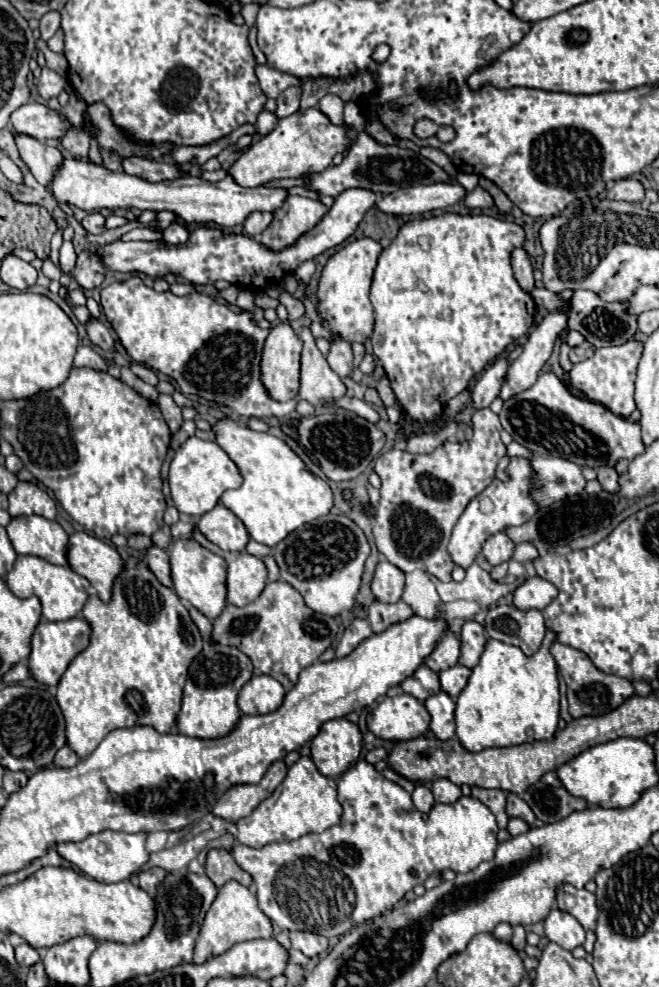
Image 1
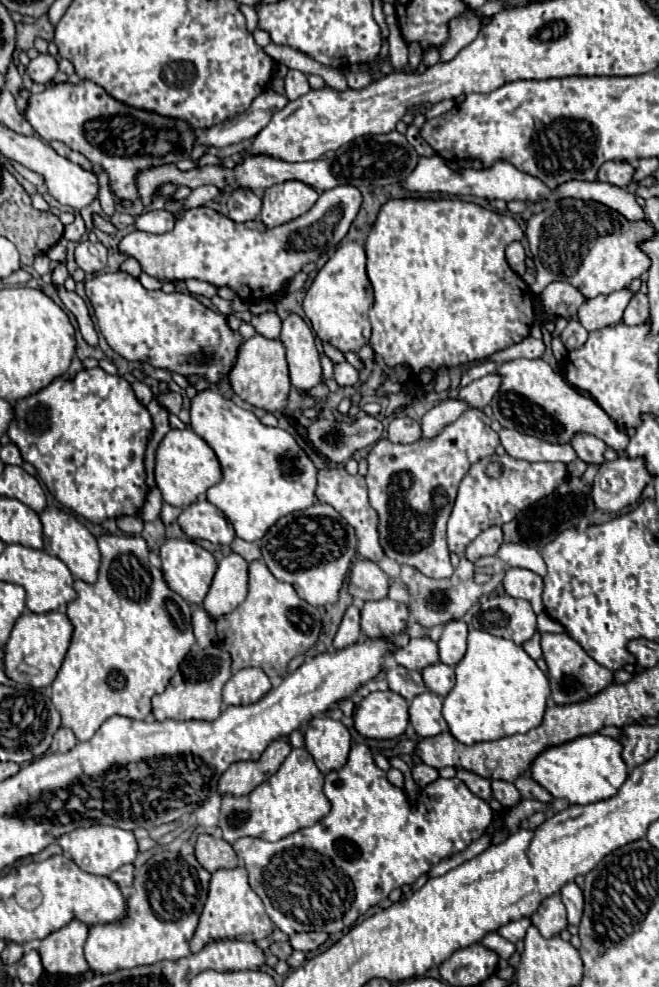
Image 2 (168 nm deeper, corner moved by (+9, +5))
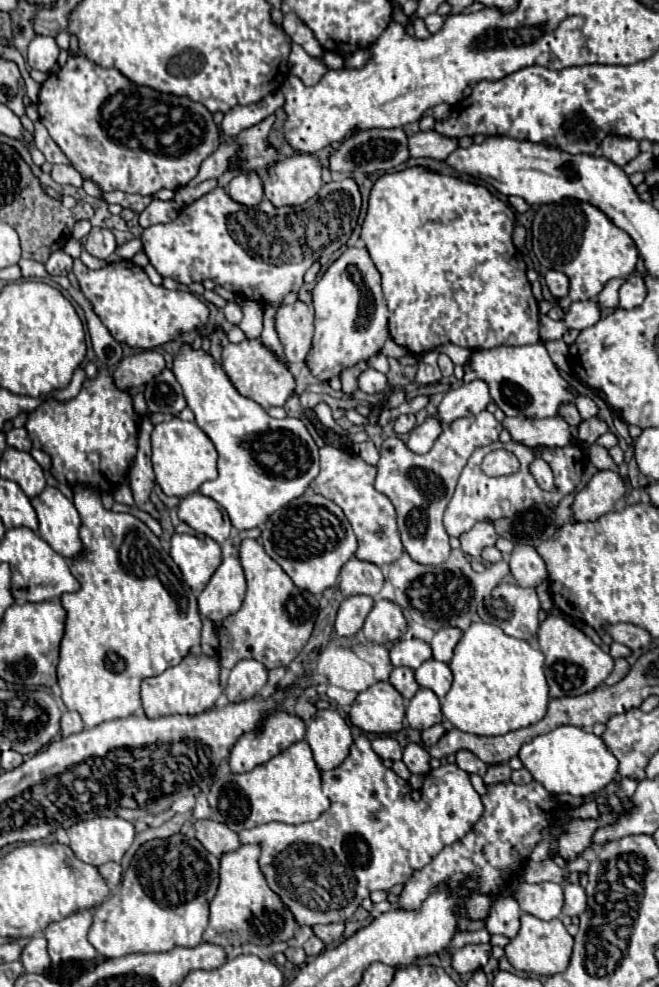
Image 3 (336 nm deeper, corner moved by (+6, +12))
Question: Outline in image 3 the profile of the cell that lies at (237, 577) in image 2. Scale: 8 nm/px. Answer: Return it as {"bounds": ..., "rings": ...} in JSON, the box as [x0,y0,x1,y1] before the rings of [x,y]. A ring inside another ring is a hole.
{"bounds":[198,557,246,623],"rings":[[[226,557],[216,569],[206,589],[198,595],[198,611],[202,617],[222,623],[228,615],[238,611],[246,593],[246,579],[238,557]]]}

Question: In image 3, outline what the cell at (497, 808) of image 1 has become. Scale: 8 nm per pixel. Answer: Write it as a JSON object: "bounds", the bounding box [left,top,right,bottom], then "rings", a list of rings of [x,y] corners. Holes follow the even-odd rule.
{"bounds":[456,751,486,775],"rings":[[[458,751],[456,753],[456,765],[460,765],[460,769],[466,771],[466,773],[478,773],[478,775],[484,775],[486,773],[486,763],[482,763],[470,751]]]}

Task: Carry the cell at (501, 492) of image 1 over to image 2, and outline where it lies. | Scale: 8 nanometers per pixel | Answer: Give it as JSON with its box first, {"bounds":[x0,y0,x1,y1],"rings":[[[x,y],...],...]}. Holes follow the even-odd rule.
{"bounds":[447,454,567,556],"rings":[[[493,454],[479,460],[475,466],[471,466],[469,474],[461,480],[461,486],[457,492],[457,500],[447,524],[449,550],[461,556],[479,532],[483,532],[493,524],[501,526],[505,522],[511,522],[511,518],[515,518],[517,512],[549,496],[559,484],[563,484],[565,478],[567,478],[567,470],[565,470],[565,464],[561,462],[525,462],[525,460],[515,460],[509,454],[503,454],[503,456]],[[489,462],[501,464],[501,474],[497,478],[487,476],[485,470]]]}

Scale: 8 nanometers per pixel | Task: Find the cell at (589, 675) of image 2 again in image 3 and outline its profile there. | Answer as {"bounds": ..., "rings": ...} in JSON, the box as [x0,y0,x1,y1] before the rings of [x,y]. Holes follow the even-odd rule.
{"bounds":[538,607,614,697],"rings":[[[552,607],[548,617],[540,623],[538,629],[538,647],[544,653],[544,675],[550,687],[550,697],[576,697],[596,689],[610,675],[614,659],[604,653],[592,639],[588,639],[580,629],[570,625],[562,613]]]}

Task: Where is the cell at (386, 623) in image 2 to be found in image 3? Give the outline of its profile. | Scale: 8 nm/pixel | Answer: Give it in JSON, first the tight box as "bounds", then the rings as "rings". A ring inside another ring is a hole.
{"bounds":[362,601,406,643],"rings":[[[376,601],[364,621],[362,631],[370,643],[394,643],[406,633],[406,619],[396,603]]]}

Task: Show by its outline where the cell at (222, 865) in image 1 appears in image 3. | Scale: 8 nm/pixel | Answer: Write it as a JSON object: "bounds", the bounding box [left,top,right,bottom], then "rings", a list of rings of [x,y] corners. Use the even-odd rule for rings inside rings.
{"bounds":[194,819,240,857],"rings":[[[200,819],[194,823],[194,827],[196,827],[196,839],[216,857],[236,851],[240,847],[238,833],[230,831],[224,823]]]}

